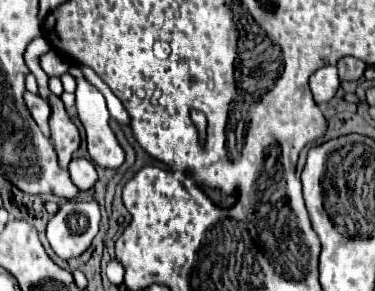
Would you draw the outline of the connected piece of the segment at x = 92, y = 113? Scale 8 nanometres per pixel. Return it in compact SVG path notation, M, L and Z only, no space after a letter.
M69 67L69 73L77 81L75 107L87 131L87 147L91 159L101 167L117 169L125 161L125 153L109 127L109 109L105 97L85 79L79 67Z

